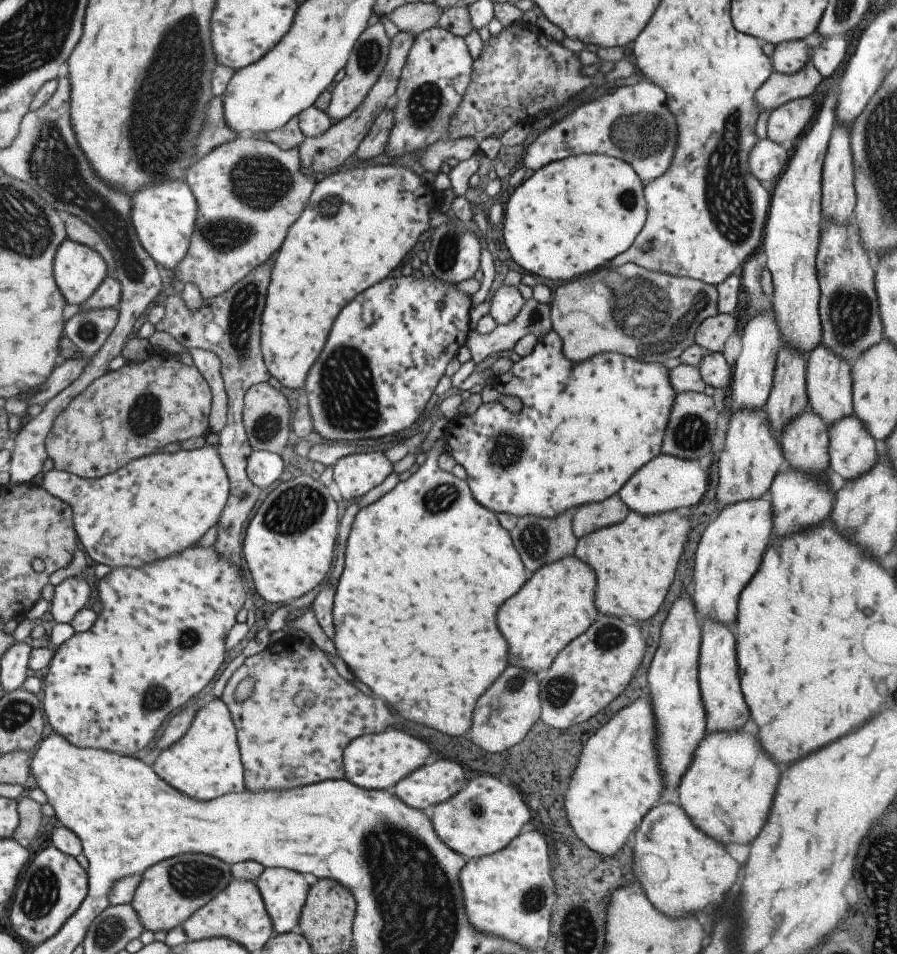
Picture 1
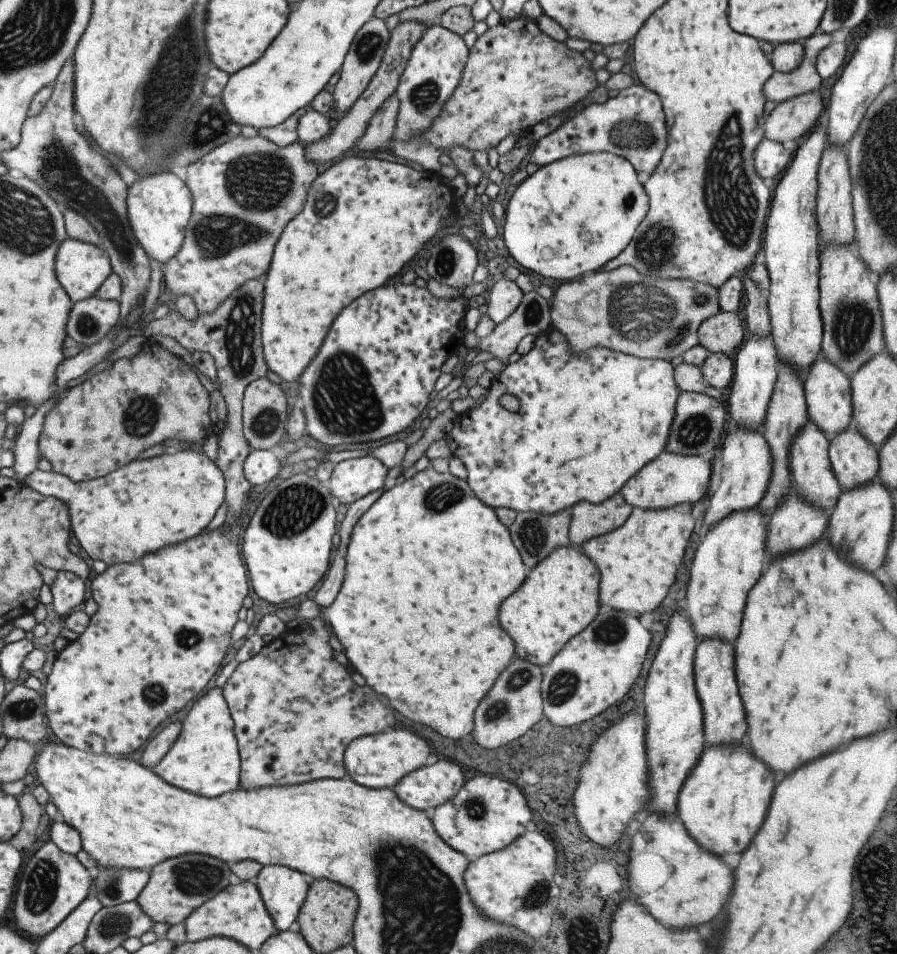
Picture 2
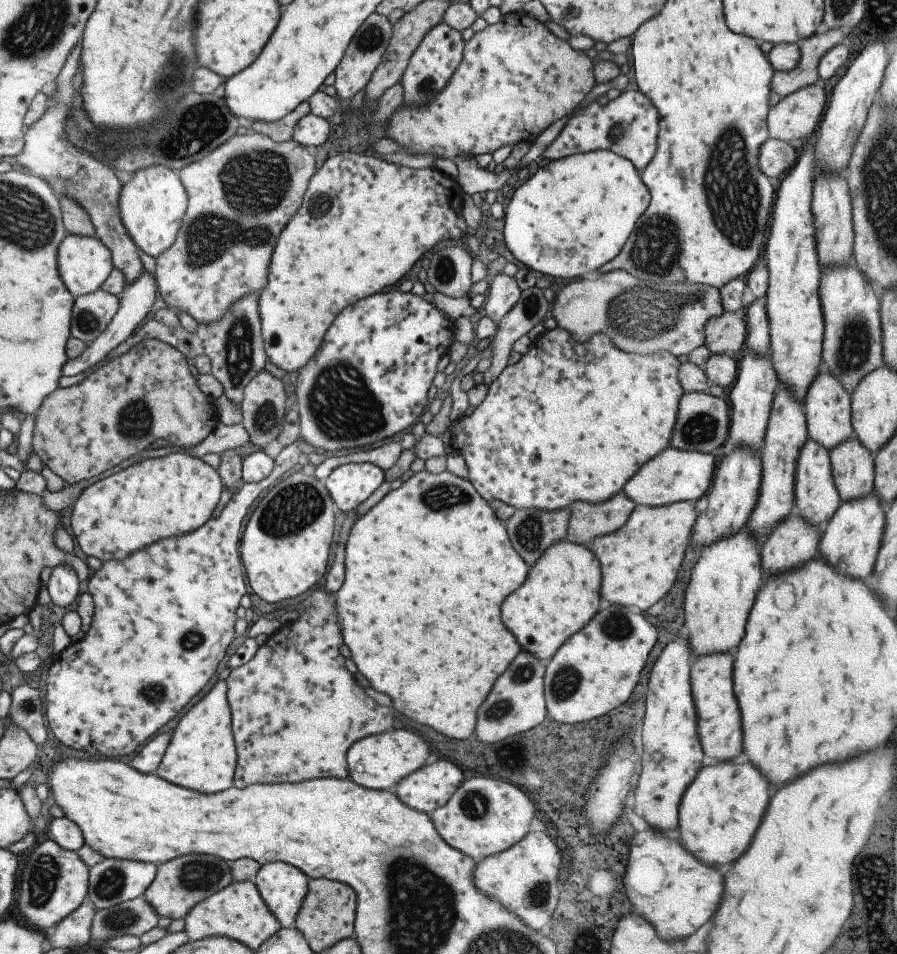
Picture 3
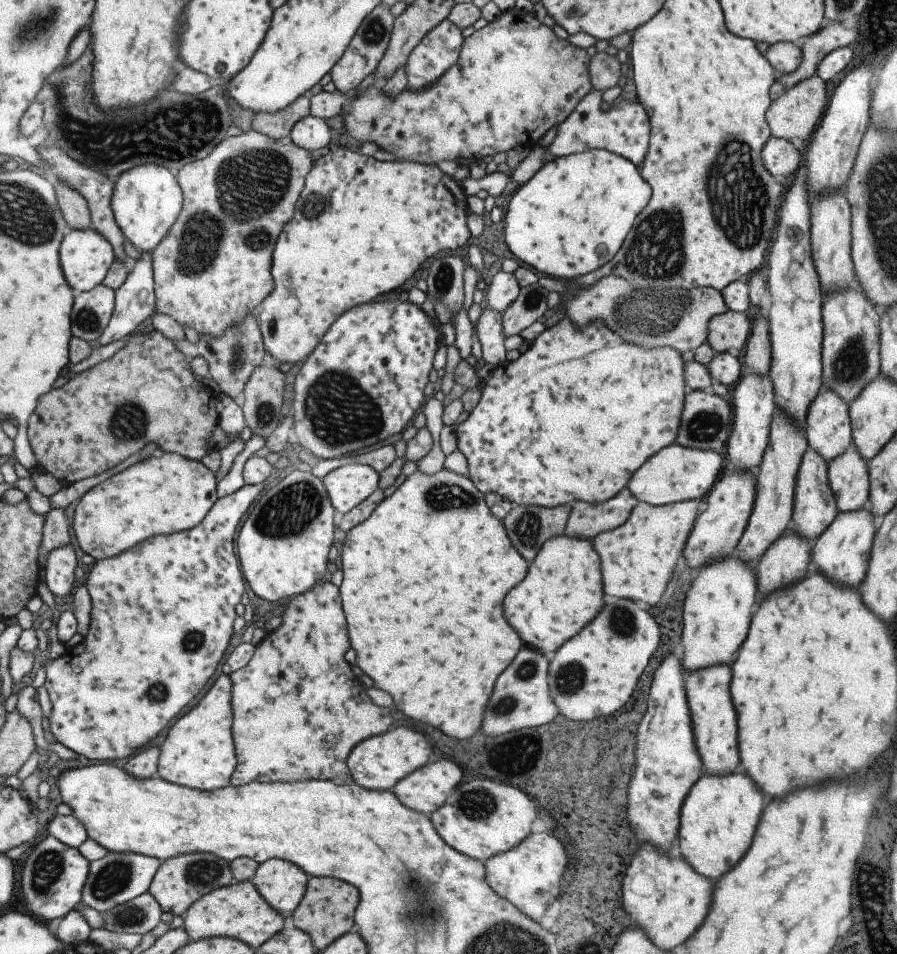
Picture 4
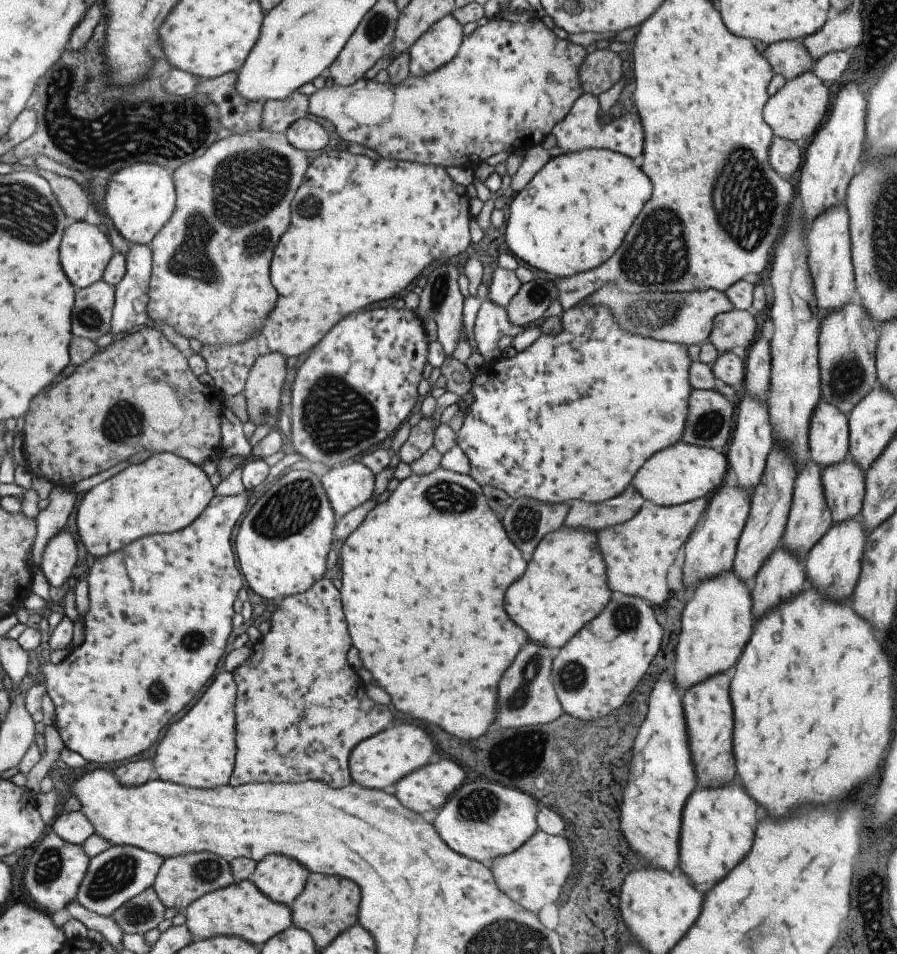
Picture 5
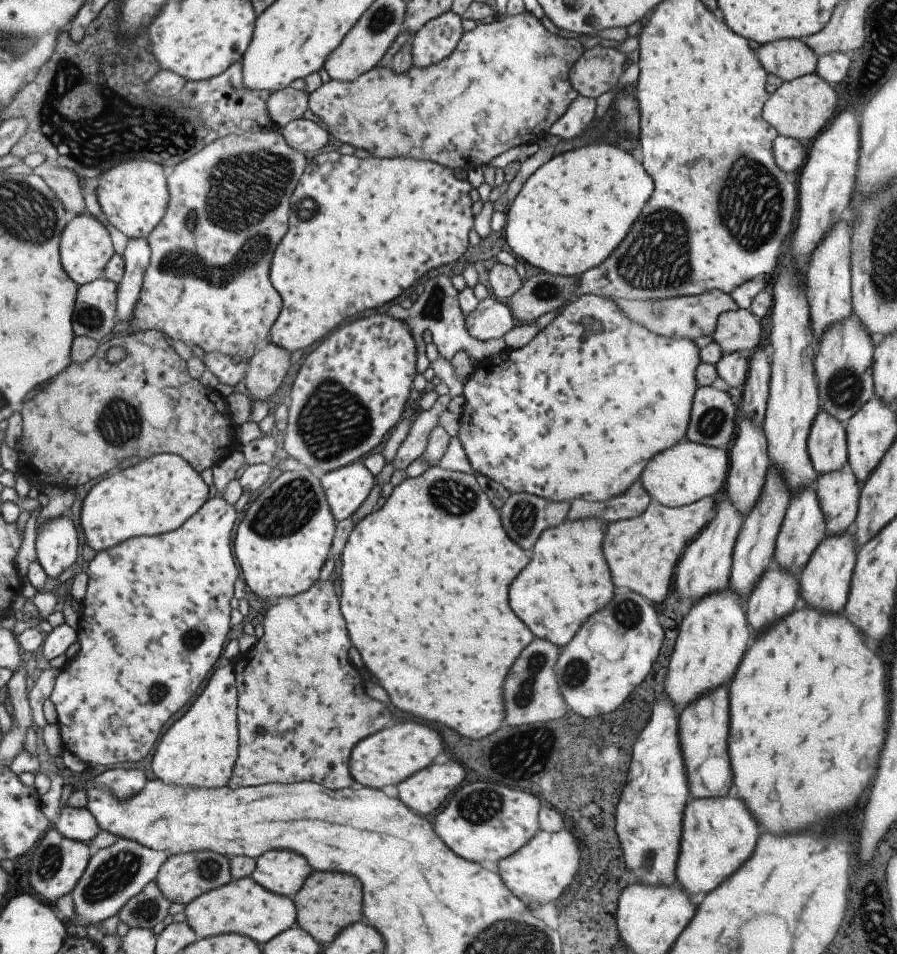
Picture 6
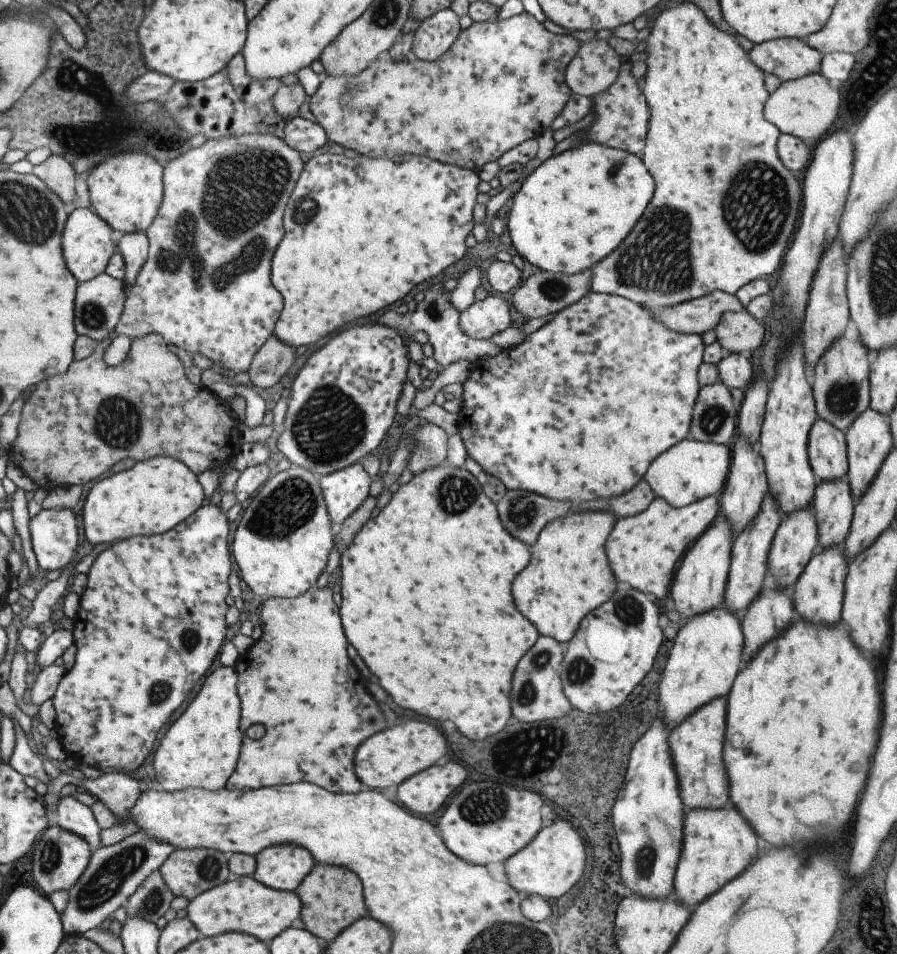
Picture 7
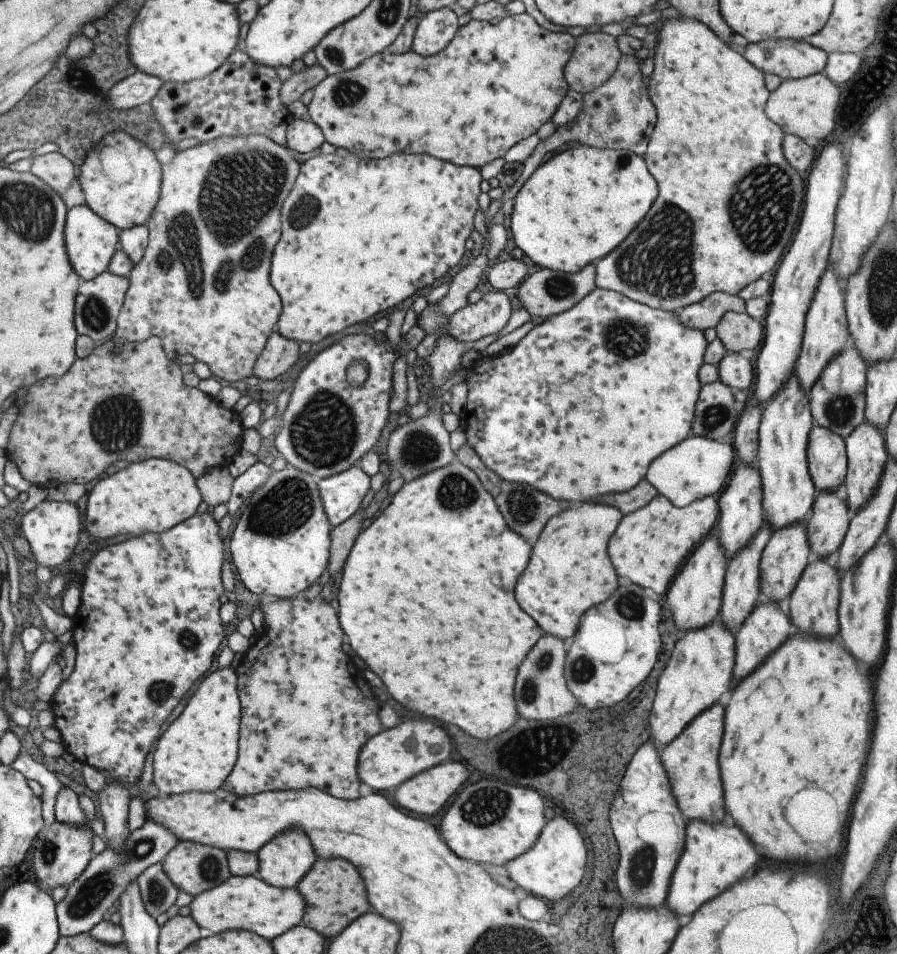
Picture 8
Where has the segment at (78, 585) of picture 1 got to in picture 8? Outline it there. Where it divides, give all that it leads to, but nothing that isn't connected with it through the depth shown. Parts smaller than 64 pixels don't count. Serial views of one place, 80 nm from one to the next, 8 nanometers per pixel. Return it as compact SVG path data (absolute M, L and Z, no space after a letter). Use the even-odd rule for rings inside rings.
M43 502L31 508L29 512L20 513L23 540L29 546L29 555L37 565L44 568L55 568L63 565L73 554L79 540L81 518L76 504L71 502Z

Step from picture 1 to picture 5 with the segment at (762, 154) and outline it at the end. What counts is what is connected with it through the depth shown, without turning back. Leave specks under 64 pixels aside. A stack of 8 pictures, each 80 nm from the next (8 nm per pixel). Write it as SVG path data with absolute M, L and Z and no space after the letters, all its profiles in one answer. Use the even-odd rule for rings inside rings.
M781 137L771 139L769 145L769 164L781 176L791 176L801 164L801 152L795 142Z

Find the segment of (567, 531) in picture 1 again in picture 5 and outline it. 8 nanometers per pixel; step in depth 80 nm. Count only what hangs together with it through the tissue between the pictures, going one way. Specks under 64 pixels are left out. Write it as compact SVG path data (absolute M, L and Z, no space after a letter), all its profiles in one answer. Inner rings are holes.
M529 497L512 499L500 518L507 538L521 551L522 557L531 560L537 542L551 530L563 526L567 504L544 503Z

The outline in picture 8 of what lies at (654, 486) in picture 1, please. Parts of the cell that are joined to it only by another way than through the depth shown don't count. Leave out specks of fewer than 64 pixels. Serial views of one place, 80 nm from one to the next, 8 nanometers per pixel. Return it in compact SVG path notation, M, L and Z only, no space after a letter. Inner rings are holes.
M687 436L676 446L663 452L651 462L644 477L657 495L667 498L672 506L685 507L695 500L718 495L734 467L735 453L728 440L708 440Z

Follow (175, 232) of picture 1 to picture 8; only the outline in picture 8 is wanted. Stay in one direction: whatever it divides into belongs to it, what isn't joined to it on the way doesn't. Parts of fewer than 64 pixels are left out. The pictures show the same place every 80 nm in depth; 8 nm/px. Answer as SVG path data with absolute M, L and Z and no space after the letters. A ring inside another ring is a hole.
M107 134L101 138L99 146L89 150L79 166L79 188L85 197L84 206L119 232L131 226L146 225L159 199L161 164L151 149L135 142L129 134Z

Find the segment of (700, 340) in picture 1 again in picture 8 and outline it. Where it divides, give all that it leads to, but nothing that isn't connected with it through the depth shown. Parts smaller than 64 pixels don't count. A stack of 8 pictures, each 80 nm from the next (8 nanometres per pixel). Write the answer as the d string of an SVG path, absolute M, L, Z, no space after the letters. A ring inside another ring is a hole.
M728 311L715 326L716 338L727 353L739 353L745 349L756 352L763 339L762 326L744 312Z

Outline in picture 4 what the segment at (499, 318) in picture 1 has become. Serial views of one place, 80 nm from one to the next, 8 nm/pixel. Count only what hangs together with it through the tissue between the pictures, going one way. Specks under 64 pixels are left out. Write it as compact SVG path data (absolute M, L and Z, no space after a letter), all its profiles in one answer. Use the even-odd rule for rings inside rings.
M496 272L483 291L482 305L502 313L515 300L519 291L520 287L511 273Z

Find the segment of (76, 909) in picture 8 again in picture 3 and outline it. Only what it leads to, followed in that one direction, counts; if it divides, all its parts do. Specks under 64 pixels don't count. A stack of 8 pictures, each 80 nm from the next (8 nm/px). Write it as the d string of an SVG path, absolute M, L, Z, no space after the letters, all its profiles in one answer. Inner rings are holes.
M105 857L88 867L86 900L96 909L106 909L116 904L142 896L147 885L153 880L156 865L153 863Z

